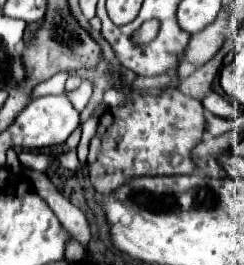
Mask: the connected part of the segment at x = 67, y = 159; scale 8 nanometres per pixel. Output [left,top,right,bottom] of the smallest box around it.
[58,149,82,173]

